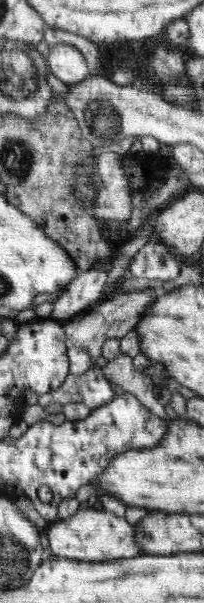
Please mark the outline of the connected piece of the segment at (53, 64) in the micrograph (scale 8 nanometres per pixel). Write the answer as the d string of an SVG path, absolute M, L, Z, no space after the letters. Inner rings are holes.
M57 41L50 46L46 60L50 72L68 86L81 83L89 75L87 60L75 46Z

